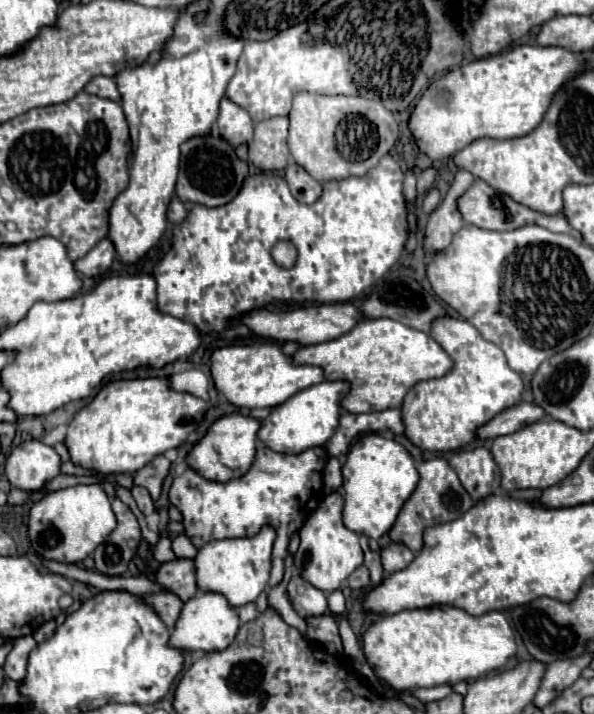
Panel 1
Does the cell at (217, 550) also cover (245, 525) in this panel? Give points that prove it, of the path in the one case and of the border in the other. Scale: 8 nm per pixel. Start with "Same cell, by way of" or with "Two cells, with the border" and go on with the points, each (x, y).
Two cells, with the border (199, 550), (204, 545), (210, 543), (210, 541), (255, 537), (264, 527), (272, 527), (276, 532), (276, 540), (272, 549), (271, 569), (267, 588)

